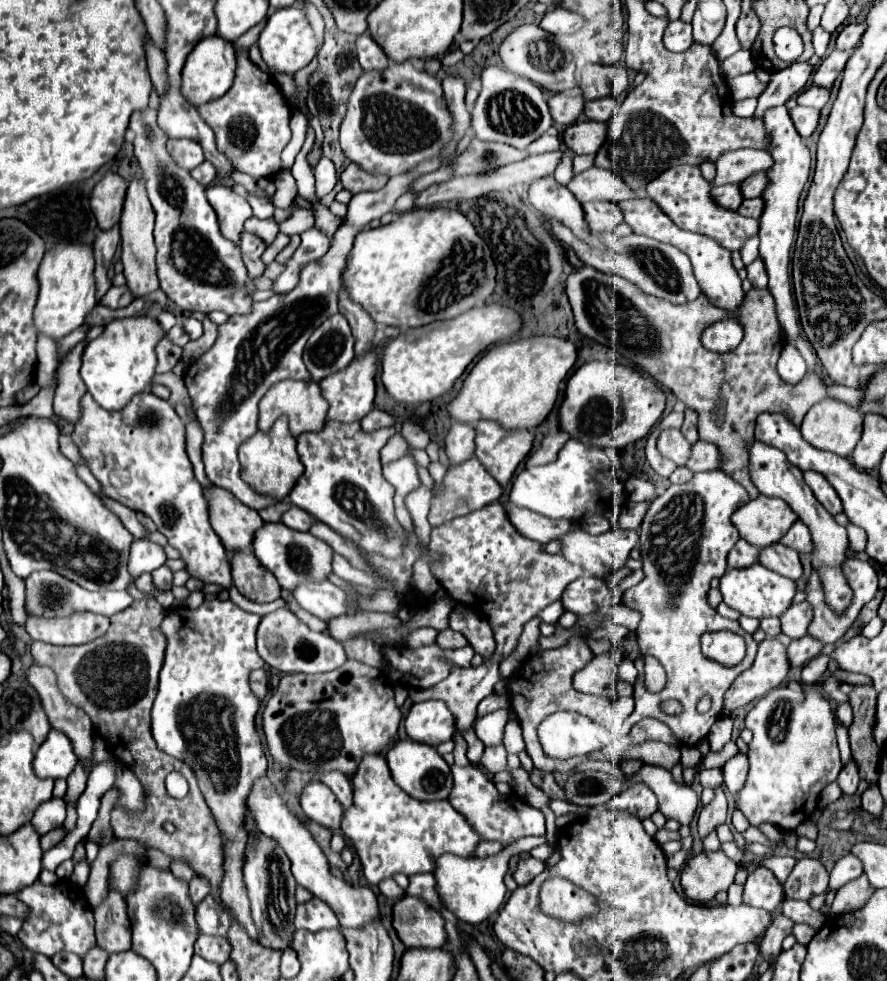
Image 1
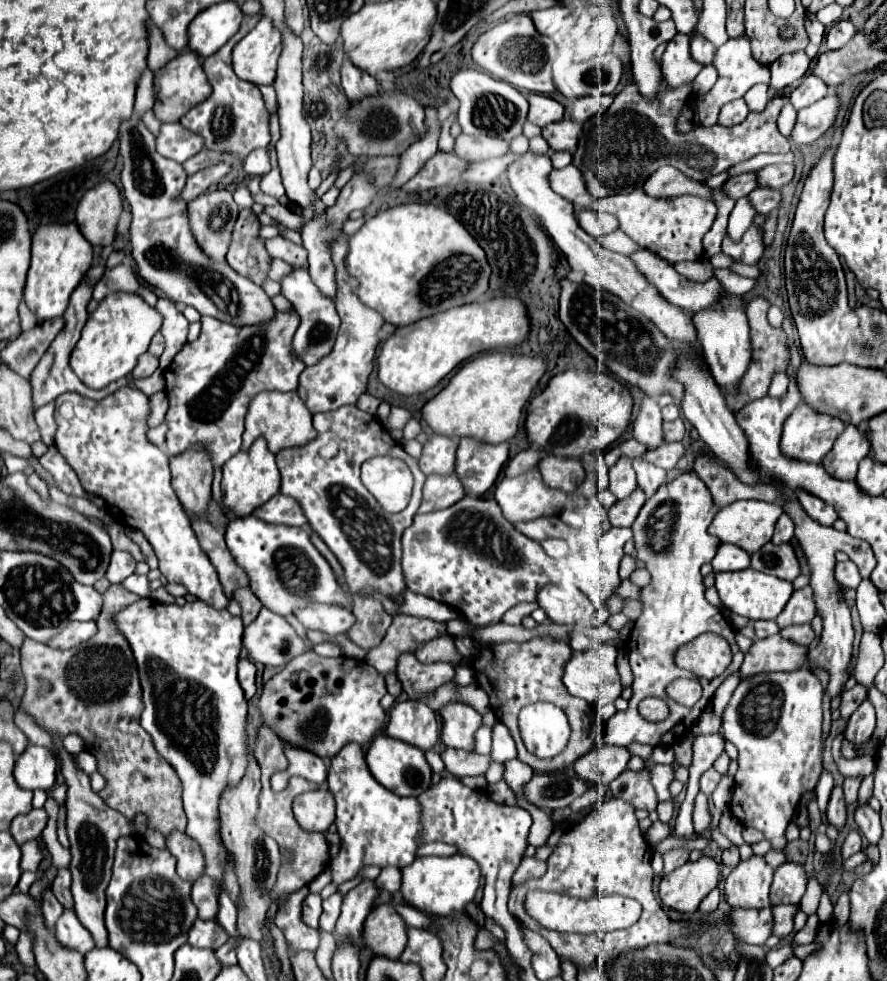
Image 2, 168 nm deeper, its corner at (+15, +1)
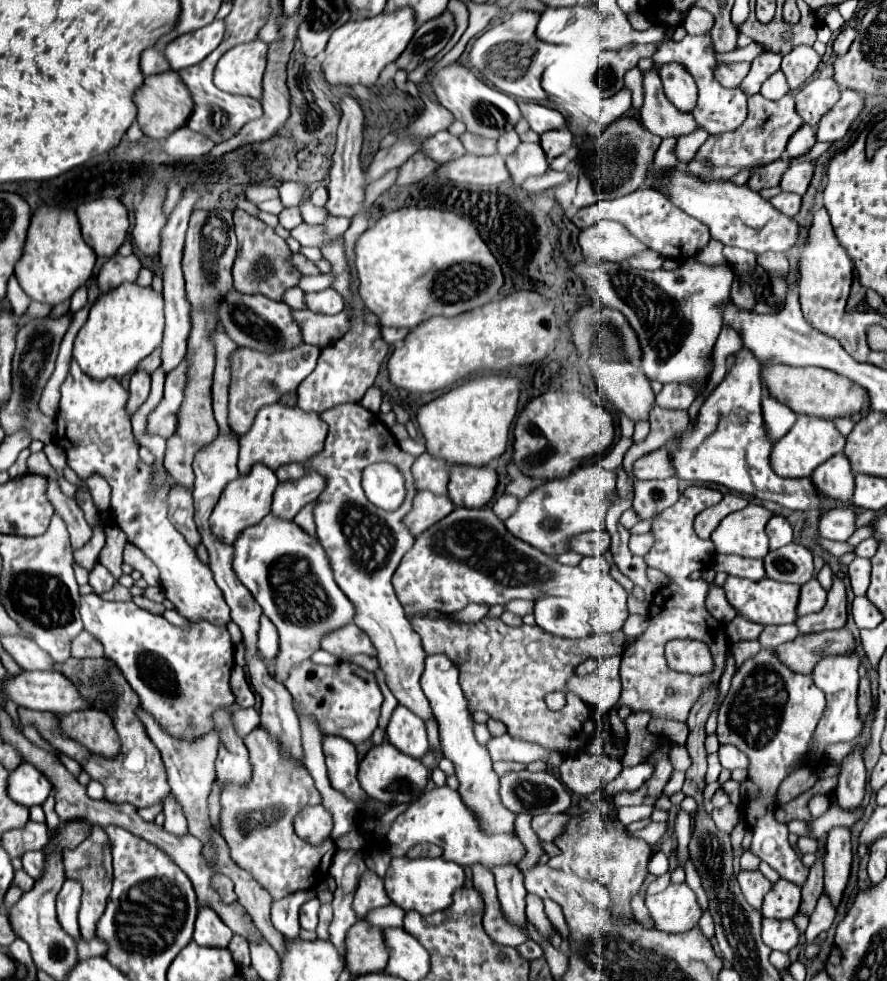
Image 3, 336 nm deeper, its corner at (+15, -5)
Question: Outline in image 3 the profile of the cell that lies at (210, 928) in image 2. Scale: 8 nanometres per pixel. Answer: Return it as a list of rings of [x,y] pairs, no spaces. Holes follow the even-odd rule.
[[[199,907],[197,921],[195,921],[195,933],[193,939],[199,945],[213,945],[213,947],[227,947],[233,937],[233,931],[217,917],[217,913],[209,907]]]

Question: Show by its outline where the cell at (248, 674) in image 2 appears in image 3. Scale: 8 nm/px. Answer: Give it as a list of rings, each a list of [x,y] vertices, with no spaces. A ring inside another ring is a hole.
[[[235,665],[231,669],[231,679],[229,679],[229,685],[231,685],[231,691],[235,695],[235,703],[237,707],[253,707],[255,703],[255,695],[247,683],[247,677],[245,677],[245,671],[243,667]]]

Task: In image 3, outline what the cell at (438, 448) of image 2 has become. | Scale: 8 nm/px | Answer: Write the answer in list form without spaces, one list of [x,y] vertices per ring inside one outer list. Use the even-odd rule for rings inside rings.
[[[423,453],[423,455],[417,457],[411,473],[413,473],[413,479],[415,479],[417,491],[431,491],[431,493],[437,493],[437,495],[447,493],[449,469],[443,461],[433,459],[429,453]]]

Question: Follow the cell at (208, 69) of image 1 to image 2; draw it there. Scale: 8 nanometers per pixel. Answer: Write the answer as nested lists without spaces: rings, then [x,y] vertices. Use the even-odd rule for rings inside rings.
[[[187,49],[183,53],[179,53],[173,61],[169,61],[165,67],[161,67],[155,73],[155,115],[161,123],[167,121],[179,121],[181,115],[185,115],[185,111],[189,111],[191,107],[195,107],[197,103],[205,101],[211,95],[211,83],[203,71],[203,59],[199,55],[195,55],[195,51]]]

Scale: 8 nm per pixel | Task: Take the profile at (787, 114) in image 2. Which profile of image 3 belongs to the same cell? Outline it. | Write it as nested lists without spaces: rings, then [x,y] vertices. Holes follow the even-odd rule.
[[[803,125],[791,139],[789,139],[789,145],[787,145],[787,155],[797,159],[805,153],[809,153],[809,149],[817,143],[815,139],[815,129],[809,127],[809,125]]]

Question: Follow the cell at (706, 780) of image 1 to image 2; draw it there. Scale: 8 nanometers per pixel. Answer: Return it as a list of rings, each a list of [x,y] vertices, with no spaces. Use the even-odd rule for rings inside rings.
[[[707,769],[707,771],[701,775],[701,779],[699,779],[699,787],[701,787],[701,791],[703,791],[707,797],[711,797],[713,789],[717,787],[717,783],[719,783],[719,773],[717,773],[715,769]]]

